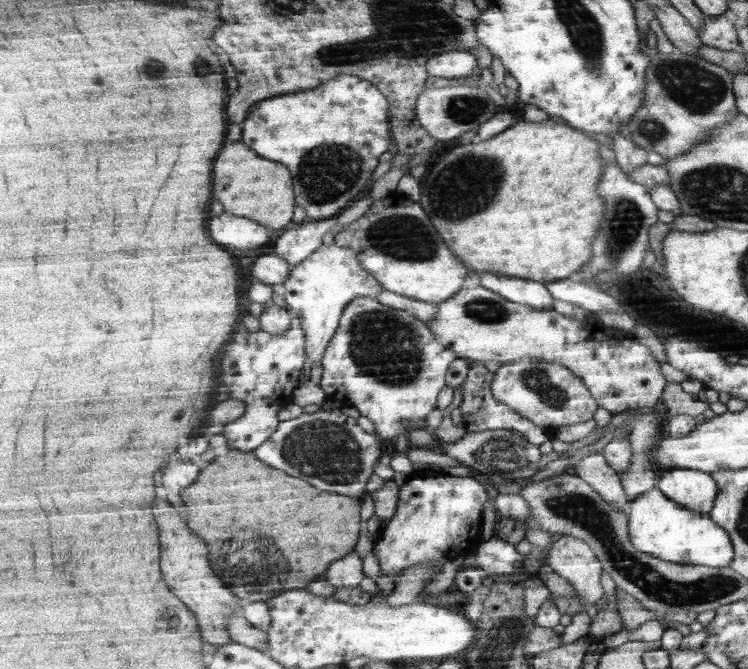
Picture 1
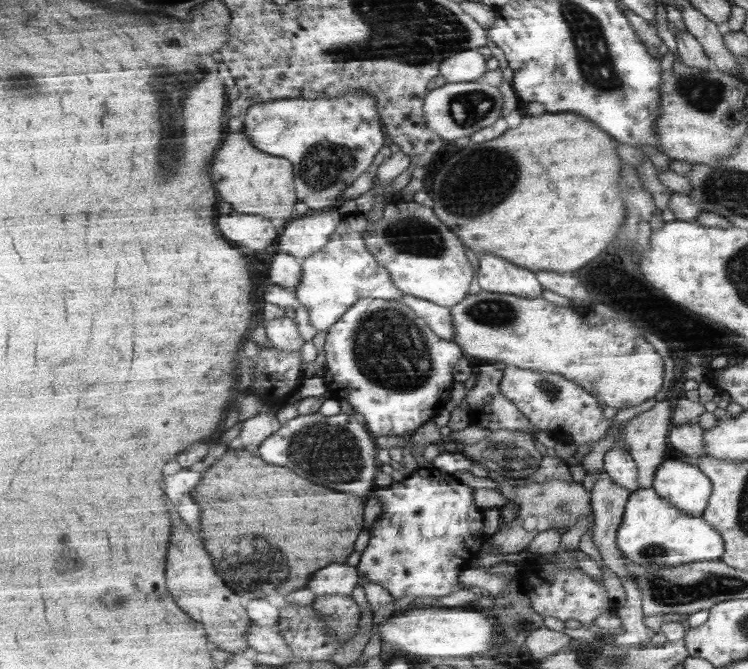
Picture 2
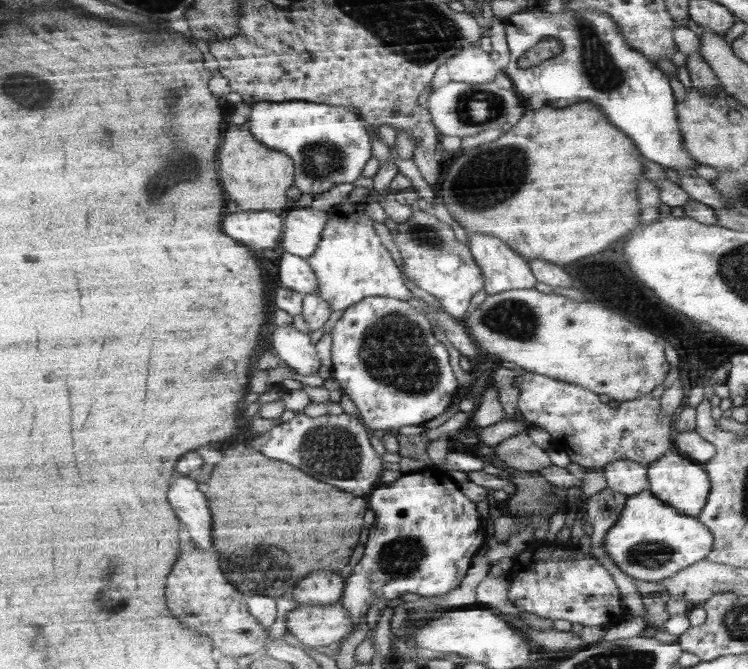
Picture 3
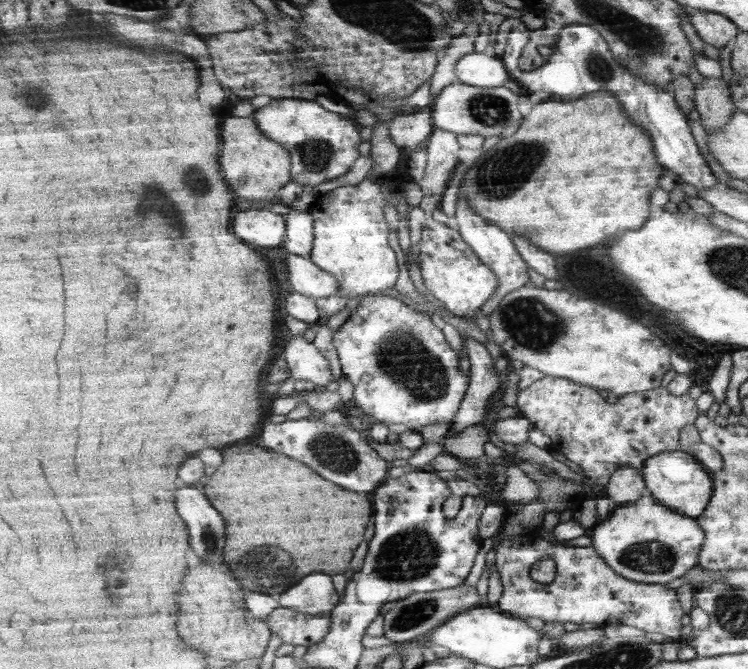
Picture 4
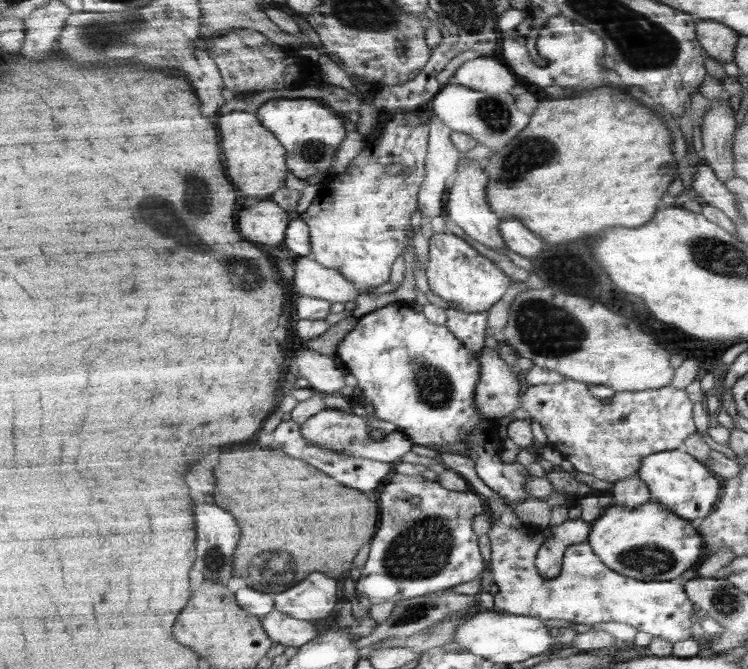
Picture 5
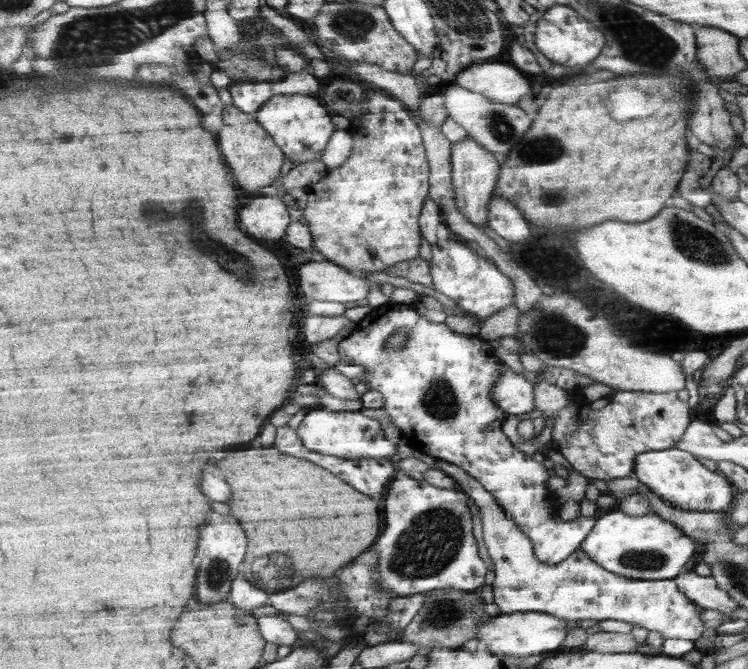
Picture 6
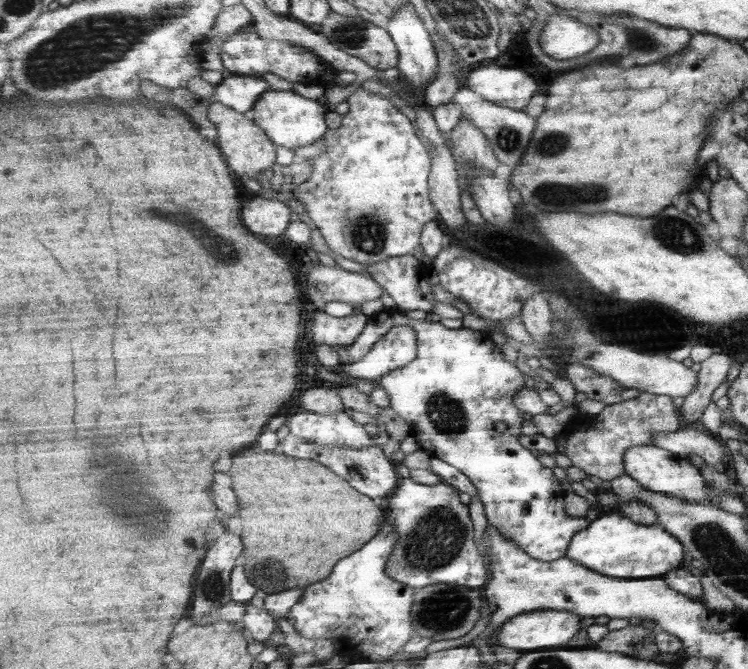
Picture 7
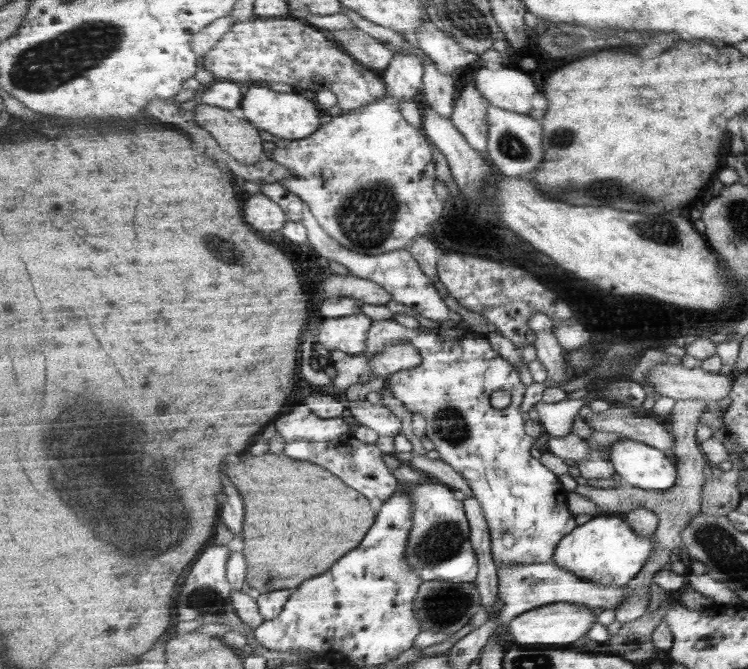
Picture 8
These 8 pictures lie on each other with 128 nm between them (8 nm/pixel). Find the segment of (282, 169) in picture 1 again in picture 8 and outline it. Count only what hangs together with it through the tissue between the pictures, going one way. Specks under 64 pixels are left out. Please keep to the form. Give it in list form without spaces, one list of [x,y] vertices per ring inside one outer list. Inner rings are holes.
[[[199,104],[195,107],[195,121],[217,139],[235,160],[253,166],[266,157],[261,132],[248,119],[237,118],[220,106]]]

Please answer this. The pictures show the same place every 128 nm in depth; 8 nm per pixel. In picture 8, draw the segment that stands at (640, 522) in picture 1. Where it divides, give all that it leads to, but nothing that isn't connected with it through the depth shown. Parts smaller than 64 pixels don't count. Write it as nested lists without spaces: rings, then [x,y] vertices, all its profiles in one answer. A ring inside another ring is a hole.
[[[607,514],[593,517],[563,538],[553,561],[586,582],[625,587],[644,570],[645,562],[655,554],[655,548],[657,540],[654,534],[643,537],[623,515]]]

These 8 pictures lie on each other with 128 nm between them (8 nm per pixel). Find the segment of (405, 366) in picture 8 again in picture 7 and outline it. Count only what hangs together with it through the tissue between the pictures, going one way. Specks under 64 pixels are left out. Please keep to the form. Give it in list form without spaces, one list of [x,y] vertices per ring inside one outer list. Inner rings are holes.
[[[405,325],[396,326],[359,362],[344,365],[344,372],[355,379],[376,383],[391,371],[413,363],[418,354],[415,329]]]

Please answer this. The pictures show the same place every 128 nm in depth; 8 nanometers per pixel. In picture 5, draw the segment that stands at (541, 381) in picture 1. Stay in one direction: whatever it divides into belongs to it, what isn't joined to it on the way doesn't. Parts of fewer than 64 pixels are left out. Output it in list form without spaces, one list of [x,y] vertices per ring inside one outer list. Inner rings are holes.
[[[565,379],[557,384],[528,386],[523,393],[523,409],[530,414],[532,422],[542,425],[548,445],[567,458],[577,471],[613,484],[623,478],[637,476],[646,457],[669,450],[684,451],[685,442],[697,433],[693,406],[695,403],[691,402],[689,393],[672,384],[641,392],[615,392],[608,404],[595,398],[586,382],[573,379]]]

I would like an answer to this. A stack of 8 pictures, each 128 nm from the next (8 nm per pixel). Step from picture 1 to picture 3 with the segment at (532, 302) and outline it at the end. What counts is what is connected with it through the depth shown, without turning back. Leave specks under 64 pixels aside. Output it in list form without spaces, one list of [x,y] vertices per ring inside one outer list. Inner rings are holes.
[[[488,235],[469,236],[469,248],[485,274],[488,295],[506,290],[534,289],[537,277],[527,258],[509,244]]]

